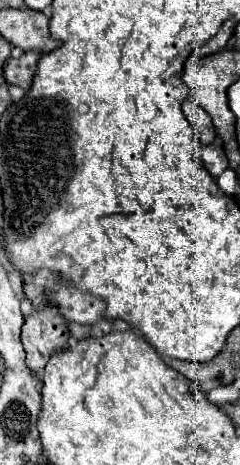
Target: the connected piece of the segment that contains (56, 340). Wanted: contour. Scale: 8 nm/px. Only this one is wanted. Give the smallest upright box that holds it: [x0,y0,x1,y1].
[21,307,69,379]

